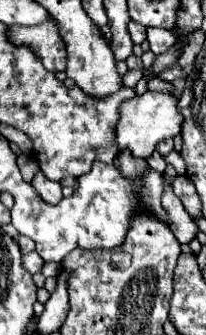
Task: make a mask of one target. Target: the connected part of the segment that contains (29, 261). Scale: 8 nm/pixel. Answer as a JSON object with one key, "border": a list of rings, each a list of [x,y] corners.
{"border":[[[28,252],[28,254],[22,254],[22,266],[30,272],[30,274],[36,274],[40,272],[44,260],[36,254],[36,252]]]}

